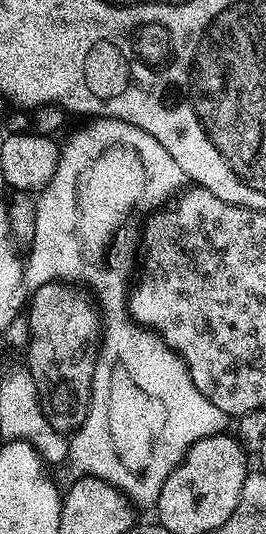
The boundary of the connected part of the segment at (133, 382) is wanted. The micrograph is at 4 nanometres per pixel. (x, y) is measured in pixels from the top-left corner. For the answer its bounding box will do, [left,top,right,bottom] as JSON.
[23,118,230,509]

